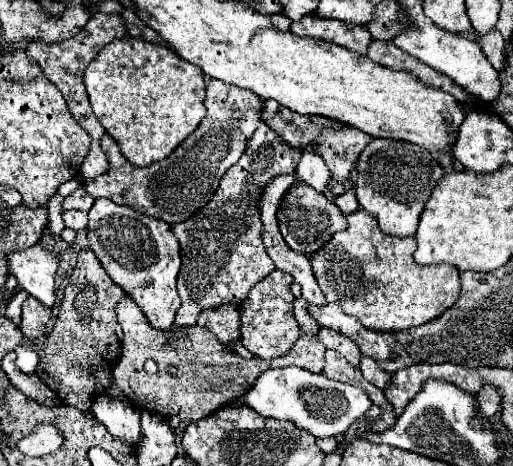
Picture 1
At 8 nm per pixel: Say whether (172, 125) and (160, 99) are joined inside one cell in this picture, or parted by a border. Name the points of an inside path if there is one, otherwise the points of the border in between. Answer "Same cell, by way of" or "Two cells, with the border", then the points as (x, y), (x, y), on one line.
Same cell, by way of (176, 121)

